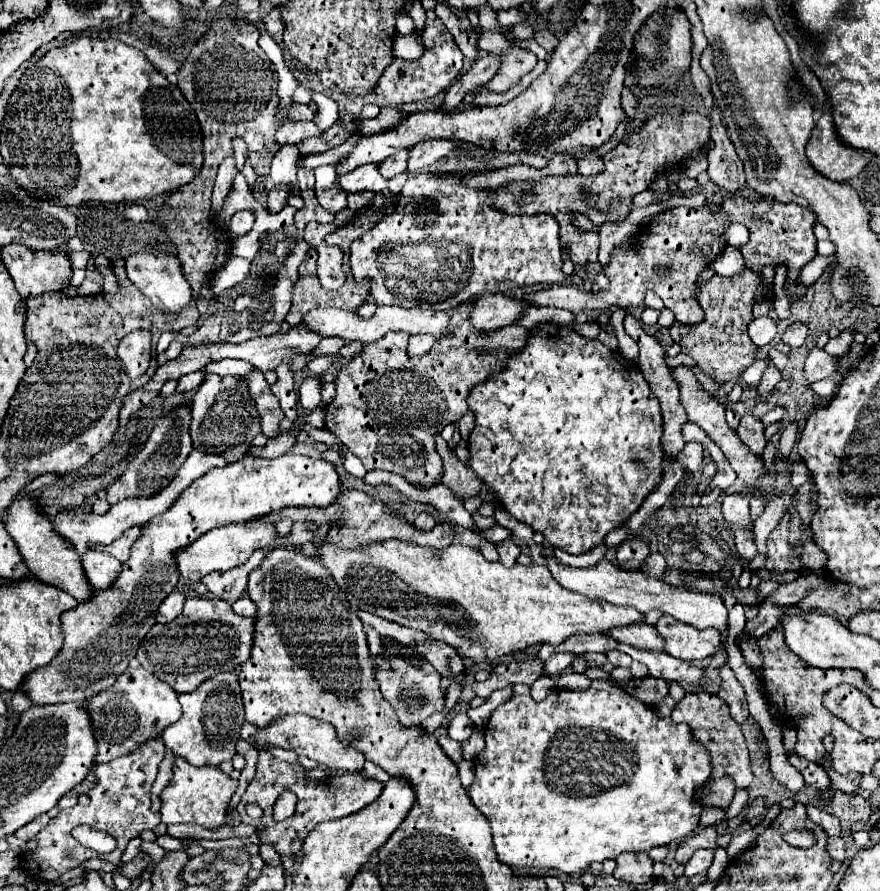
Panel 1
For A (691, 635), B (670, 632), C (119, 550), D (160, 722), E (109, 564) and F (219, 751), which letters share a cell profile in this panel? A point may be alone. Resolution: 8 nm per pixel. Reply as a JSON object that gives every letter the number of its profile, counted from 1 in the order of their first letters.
{"A":1,"B":1,"C":2,"D":3,"E":4,"F":5}

